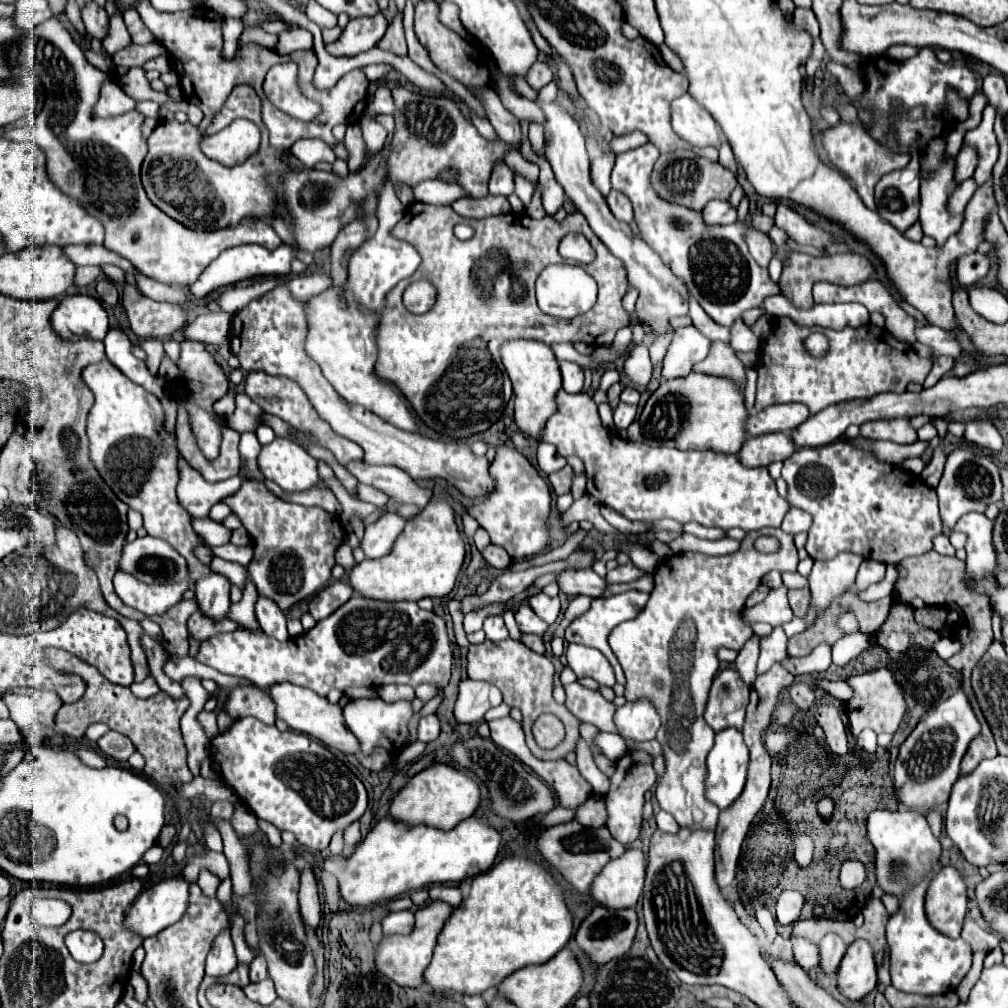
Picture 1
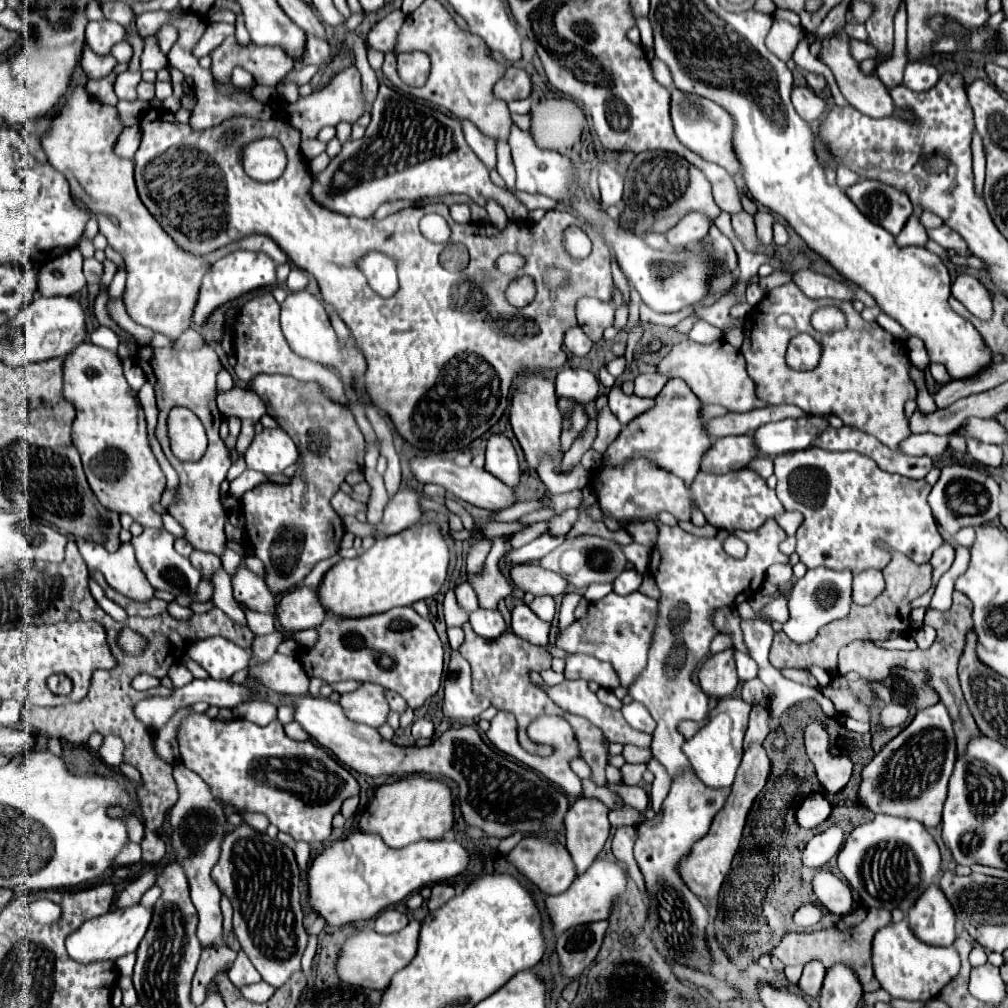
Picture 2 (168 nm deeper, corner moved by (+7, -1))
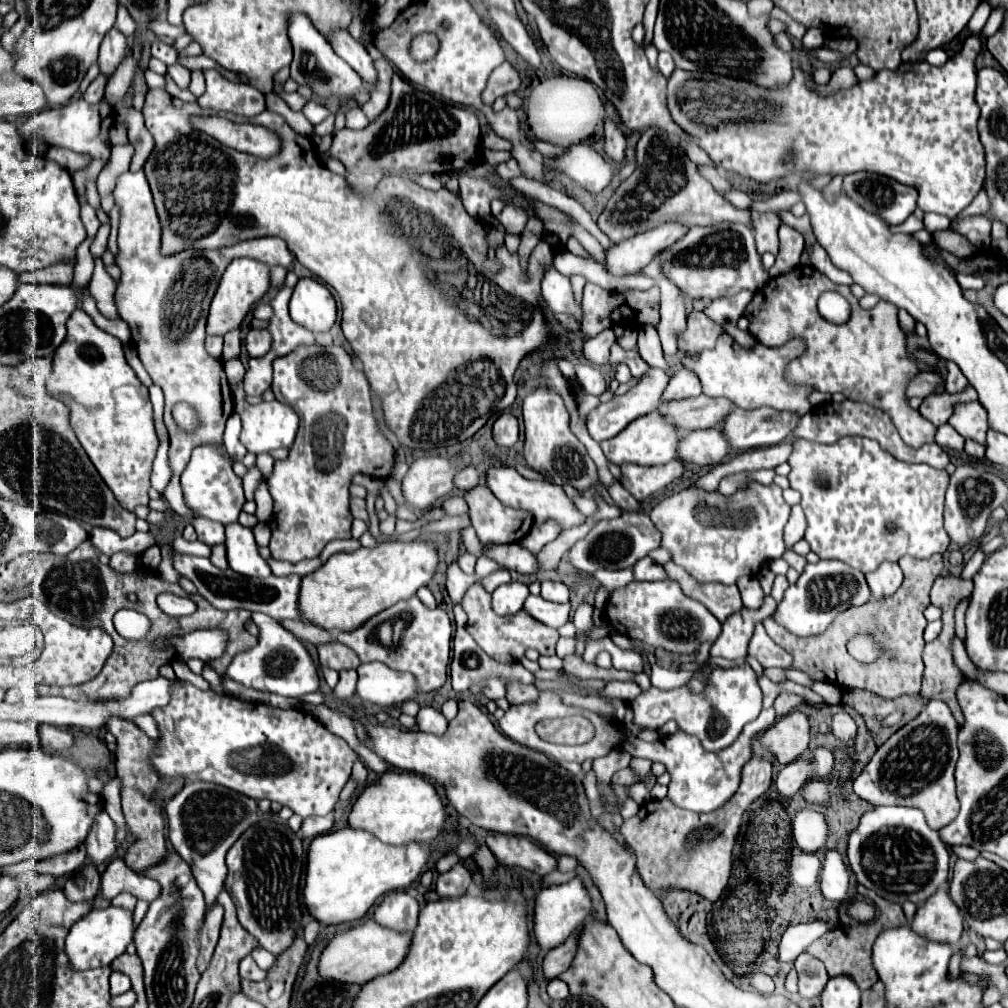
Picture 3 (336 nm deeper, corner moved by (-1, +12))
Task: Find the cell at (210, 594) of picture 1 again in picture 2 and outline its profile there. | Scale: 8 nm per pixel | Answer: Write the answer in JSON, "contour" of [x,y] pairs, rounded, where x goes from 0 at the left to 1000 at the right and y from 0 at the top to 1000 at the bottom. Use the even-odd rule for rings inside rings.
{"contour":[[[191,547],[188,555],[189,555],[189,561],[199,568],[199,574],[211,578],[213,566],[219,564],[219,555],[215,551],[201,549],[201,547]]]}

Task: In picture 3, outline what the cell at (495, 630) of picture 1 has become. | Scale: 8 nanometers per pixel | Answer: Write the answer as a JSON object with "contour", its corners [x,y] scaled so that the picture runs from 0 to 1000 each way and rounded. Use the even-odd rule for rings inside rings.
{"contour":[[[503,577],[497,579],[487,591],[489,591],[489,605],[495,611],[505,611],[519,603],[521,593],[525,591],[525,583],[523,579],[517,577]]]}

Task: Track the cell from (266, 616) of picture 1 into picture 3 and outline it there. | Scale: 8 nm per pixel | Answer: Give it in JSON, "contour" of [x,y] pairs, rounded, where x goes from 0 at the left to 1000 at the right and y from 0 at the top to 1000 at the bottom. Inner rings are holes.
{"contour":[[[231,518],[223,522],[223,532],[225,532],[223,542],[227,563],[231,563],[241,571],[253,571],[253,573],[269,571],[269,563],[259,554],[249,524]]]}

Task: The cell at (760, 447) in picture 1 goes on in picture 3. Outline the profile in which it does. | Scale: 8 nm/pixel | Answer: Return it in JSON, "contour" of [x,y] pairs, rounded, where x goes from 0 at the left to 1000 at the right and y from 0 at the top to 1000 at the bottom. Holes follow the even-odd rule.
{"contour":[[[701,425],[689,427],[674,437],[674,456],[688,458],[693,462],[713,460],[723,448],[723,438],[715,431],[715,427]]]}

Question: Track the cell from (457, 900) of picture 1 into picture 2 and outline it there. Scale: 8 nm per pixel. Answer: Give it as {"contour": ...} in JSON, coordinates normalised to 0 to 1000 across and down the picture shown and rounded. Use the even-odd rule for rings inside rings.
{"contour":[[[434,876],[428,880],[428,892],[426,892],[426,904],[434,904],[438,898],[441,898],[447,890],[451,890],[451,882],[441,876]]]}

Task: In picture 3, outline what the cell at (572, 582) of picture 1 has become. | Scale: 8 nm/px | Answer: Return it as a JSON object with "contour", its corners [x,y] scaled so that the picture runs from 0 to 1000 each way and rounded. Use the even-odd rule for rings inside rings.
{"contour":[[[479,540],[479,552],[515,569],[531,569],[535,565],[531,552],[515,540]]]}

